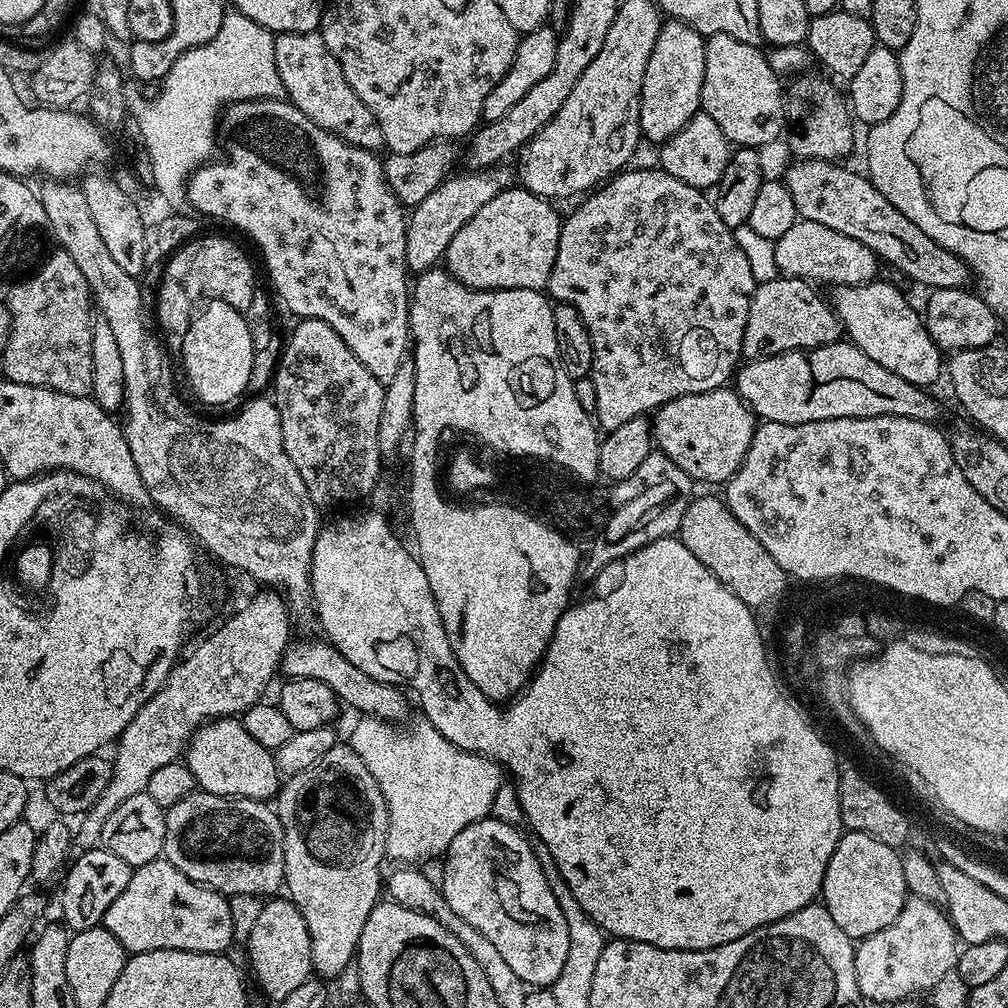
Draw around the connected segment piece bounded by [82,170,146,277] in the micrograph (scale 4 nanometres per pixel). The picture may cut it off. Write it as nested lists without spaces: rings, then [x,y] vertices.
[[[93,171],[83,177],[84,181],[82,180],[90,215],[94,218],[102,242],[108,247],[110,255],[114,257],[114,262],[118,262],[118,266],[122,266],[126,274],[139,277],[144,272],[146,262],[146,238],[144,237],[146,219],[144,220],[143,214],[140,213],[139,206],[128,197],[127,190],[119,188],[110,177],[103,176],[100,172],[103,171]]]

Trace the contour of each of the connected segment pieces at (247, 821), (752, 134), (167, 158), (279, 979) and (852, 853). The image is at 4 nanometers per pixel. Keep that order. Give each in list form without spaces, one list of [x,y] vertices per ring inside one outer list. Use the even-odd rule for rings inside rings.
[[[193,790],[189,796],[174,802],[164,813],[166,842],[163,859],[168,860],[186,878],[230,897],[250,894],[272,898],[284,888],[284,831],[275,811],[262,800],[242,800]]]
[[[714,34],[706,40],[706,78],[702,78],[701,109],[718,122],[722,134],[726,134],[729,145],[742,148],[763,149],[763,144],[772,144],[786,132],[786,113],[784,111],[785,89],[781,77],[770,66],[767,55],[754,44],[738,42],[730,34]]]
[[[230,10],[225,13],[222,26],[214,38],[182,53],[174,62],[170,73],[161,81],[160,94],[156,98],[146,99],[139,81],[125,79],[122,94],[128,115],[138,128],[141,147],[152,159],[153,187],[173,207],[173,211],[182,212],[189,207],[187,178],[213,157],[214,146],[218,144],[218,121],[224,108],[238,101],[279,99],[283,95],[284,87],[274,63],[274,40],[273,33],[268,29],[242,13]]]
[[[272,898],[262,904],[262,912],[247,938],[246,947],[248,960],[252,963],[252,976],[264,991],[265,998],[272,1002],[288,998],[313,975],[306,918],[302,918],[298,906],[287,898]]]
[[[845,831],[837,839],[822,881],[822,903],[842,934],[859,942],[870,934],[878,934],[878,930],[886,930],[898,918],[909,895],[906,878],[902,878],[902,856],[897,849],[861,832]]]

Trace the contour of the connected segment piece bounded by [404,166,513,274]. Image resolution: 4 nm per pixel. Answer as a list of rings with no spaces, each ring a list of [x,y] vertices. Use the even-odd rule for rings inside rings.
[[[508,166],[481,168],[478,172],[466,170],[462,172],[462,176],[453,174],[436,187],[434,194],[426,194],[426,198],[422,198],[422,202],[418,202],[416,207],[411,209],[410,215],[407,217],[406,258],[404,259],[409,273],[419,274],[428,271],[433,266],[439,265],[444,251],[450,246],[450,238],[454,238],[454,234],[458,234],[458,230],[462,230],[462,226],[466,226],[466,222],[470,218],[474,218],[474,214],[478,214],[478,210],[482,210],[482,206],[486,206],[486,202],[490,202],[490,198],[494,198],[500,192],[508,191],[513,183],[512,172],[504,167]]]

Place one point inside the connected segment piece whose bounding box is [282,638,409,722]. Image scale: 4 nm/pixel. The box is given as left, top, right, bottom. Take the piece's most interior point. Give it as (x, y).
(319, 659)

